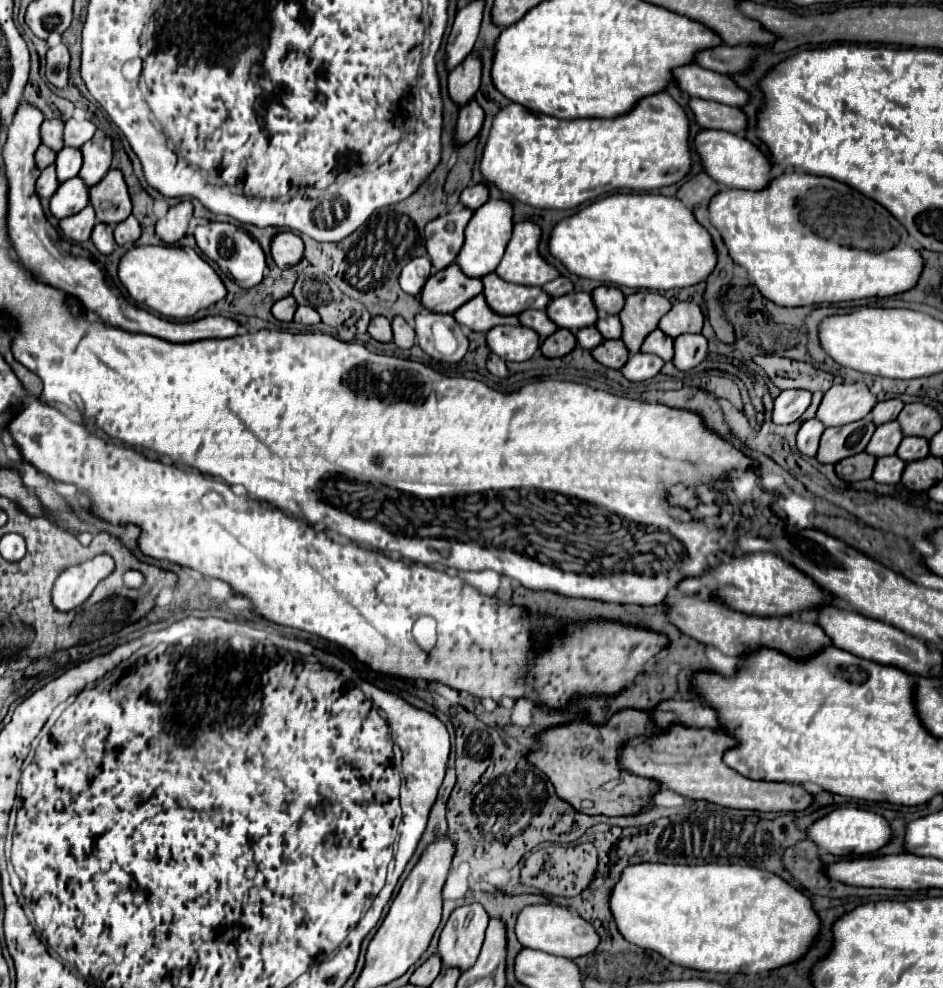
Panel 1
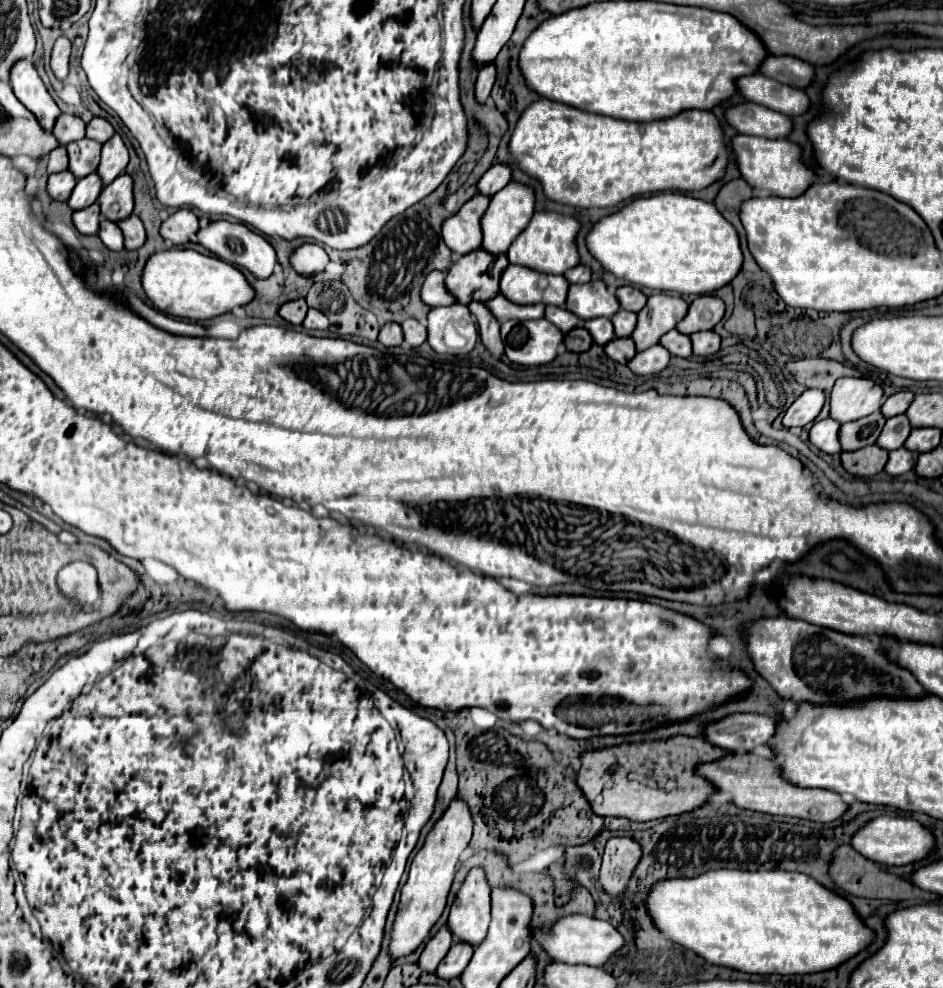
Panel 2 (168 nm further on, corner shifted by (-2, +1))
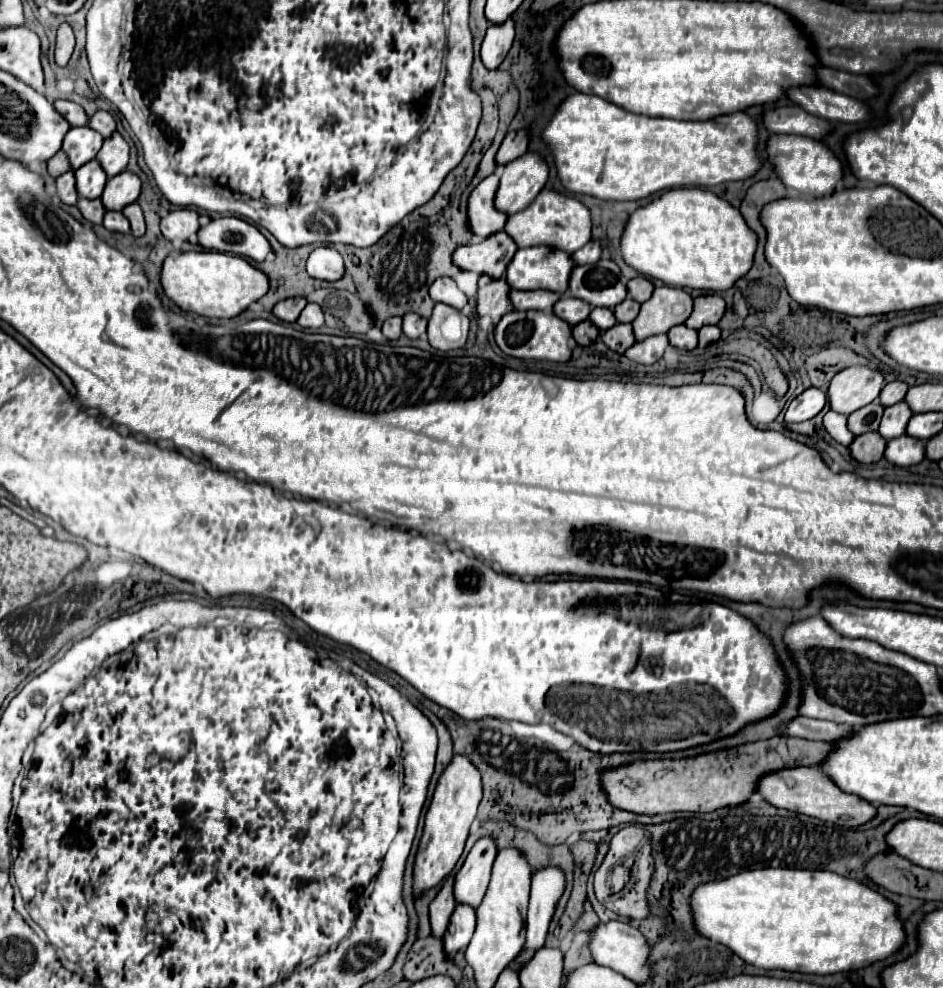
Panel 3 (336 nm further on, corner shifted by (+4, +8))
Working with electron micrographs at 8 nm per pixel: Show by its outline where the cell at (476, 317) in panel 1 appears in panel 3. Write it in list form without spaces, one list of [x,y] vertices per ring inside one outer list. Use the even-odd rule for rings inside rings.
[[[510,291],[510,303],[518,311],[552,311],[552,305],[558,301],[558,295],[552,291]]]

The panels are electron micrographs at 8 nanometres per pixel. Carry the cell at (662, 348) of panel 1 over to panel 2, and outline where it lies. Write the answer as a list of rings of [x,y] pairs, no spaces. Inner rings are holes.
[[[672,330],[672,332],[664,334],[664,338],[660,340],[660,344],[662,344],[672,356],[680,356],[680,358],[692,356],[692,342],[690,342],[690,336],[680,334],[678,330]]]

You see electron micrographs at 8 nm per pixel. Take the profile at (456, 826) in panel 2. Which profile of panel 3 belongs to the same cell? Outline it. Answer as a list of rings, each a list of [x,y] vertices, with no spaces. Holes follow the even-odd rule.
[[[454,755],[452,763],[444,769],[444,773],[436,785],[432,803],[430,803],[426,819],[424,819],[424,831],[422,831],[422,839],[418,845],[414,871],[412,871],[414,899],[418,899],[422,893],[426,893],[432,887],[436,887],[438,883],[442,883],[450,875],[454,865],[458,863],[458,859],[464,851],[468,829],[476,817],[480,799],[482,799],[482,783],[480,783],[478,769],[466,757]]]

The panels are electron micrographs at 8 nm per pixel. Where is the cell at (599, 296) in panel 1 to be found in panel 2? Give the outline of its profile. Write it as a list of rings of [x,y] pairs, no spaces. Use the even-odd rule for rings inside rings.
[[[622,286],[616,290],[616,296],[620,298],[620,304],[624,310],[632,310],[632,312],[640,312],[648,300],[648,296],[644,292],[640,292],[634,286]]]

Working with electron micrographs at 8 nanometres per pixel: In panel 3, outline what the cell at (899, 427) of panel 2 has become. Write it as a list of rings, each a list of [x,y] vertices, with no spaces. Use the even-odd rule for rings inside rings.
[[[900,401],[900,403],[892,405],[892,407],[886,407],[882,423],[878,427],[878,433],[886,441],[896,439],[896,437],[900,437],[906,431],[906,425],[908,425],[910,417],[912,417],[912,411],[910,411],[910,407],[904,401]]]

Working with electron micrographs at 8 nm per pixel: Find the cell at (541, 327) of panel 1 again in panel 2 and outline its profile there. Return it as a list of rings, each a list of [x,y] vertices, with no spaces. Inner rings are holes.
[[[546,306],[546,318],[554,322],[554,326],[558,326],[564,334],[568,334],[582,322],[576,314],[570,314],[564,306]]]

